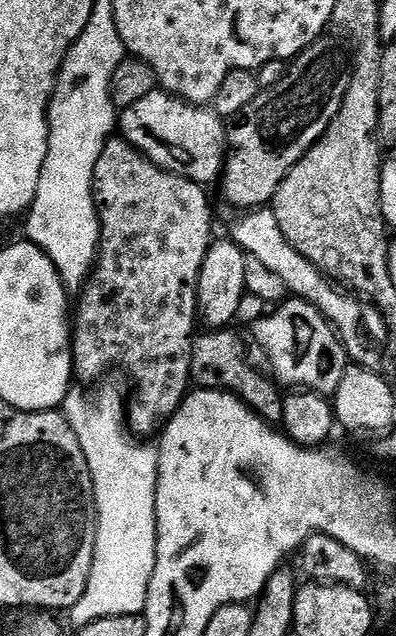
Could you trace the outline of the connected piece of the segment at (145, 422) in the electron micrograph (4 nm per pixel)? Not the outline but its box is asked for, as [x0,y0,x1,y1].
[70,137,214,439]

